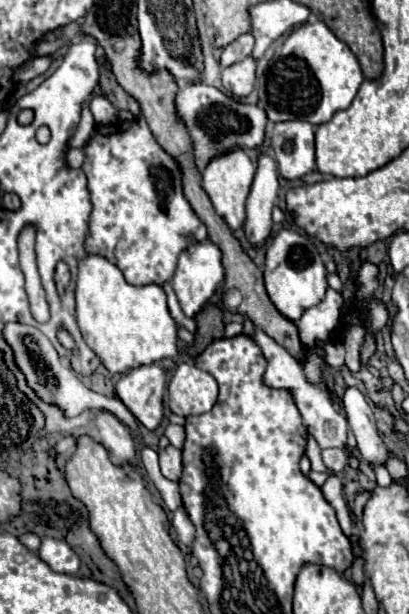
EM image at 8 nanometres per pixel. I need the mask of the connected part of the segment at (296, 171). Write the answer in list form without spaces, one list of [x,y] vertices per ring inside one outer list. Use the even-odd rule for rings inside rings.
[[[282,121],[274,125],[274,159],[284,179],[302,179],[314,169],[314,127],[308,121]]]

